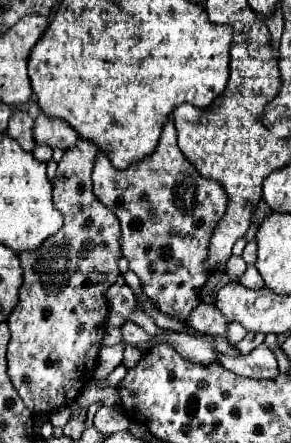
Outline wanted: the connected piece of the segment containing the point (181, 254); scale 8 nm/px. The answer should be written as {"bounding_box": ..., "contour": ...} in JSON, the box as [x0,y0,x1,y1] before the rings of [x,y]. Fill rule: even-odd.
{"bounding_box":[94,119,226,321],"contour":[[[166,119],[162,127],[162,135],[154,153],[144,157],[142,161],[126,167],[116,169],[110,159],[100,151],[94,163],[94,195],[110,209],[120,221],[122,227],[122,251],[130,263],[130,269],[142,281],[142,289],[148,297],[152,297],[162,313],[174,315],[180,321],[186,321],[188,313],[200,303],[200,289],[206,283],[206,275],[202,273],[202,261],[206,259],[206,245],[210,241],[210,233],[218,223],[218,217],[226,211],[226,193],[222,185],[214,179],[202,177],[194,165],[184,157],[184,153],[176,145],[176,129],[172,119]]]}

